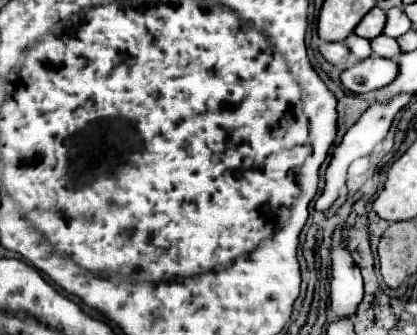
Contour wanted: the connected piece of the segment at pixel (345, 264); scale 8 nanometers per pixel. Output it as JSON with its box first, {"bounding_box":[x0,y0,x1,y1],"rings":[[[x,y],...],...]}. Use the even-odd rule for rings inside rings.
{"bounding_box":[331,237,363,319],"rings":[[[335,237],[331,247],[331,261],[331,309],[337,319],[351,319],[357,315],[359,303],[363,299],[363,279],[341,237]]]}

